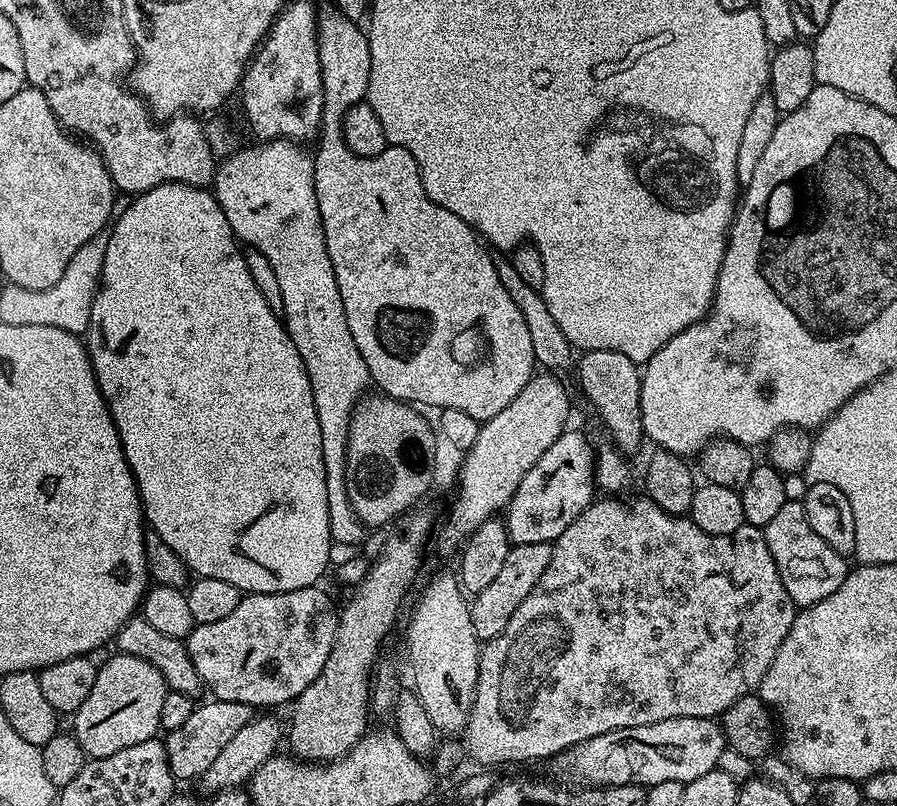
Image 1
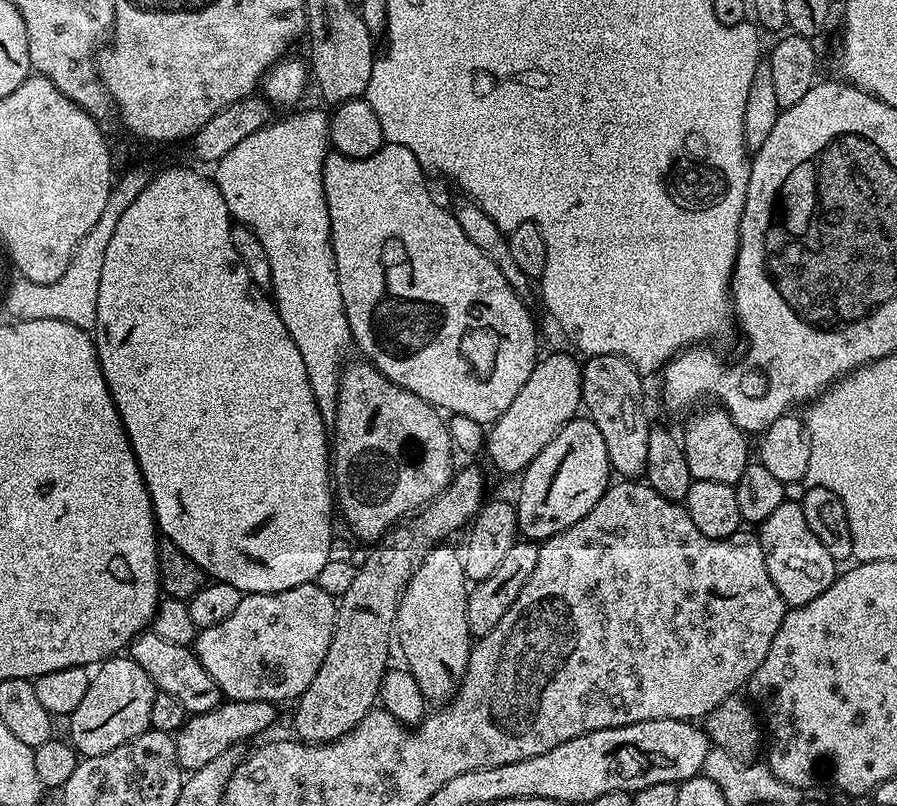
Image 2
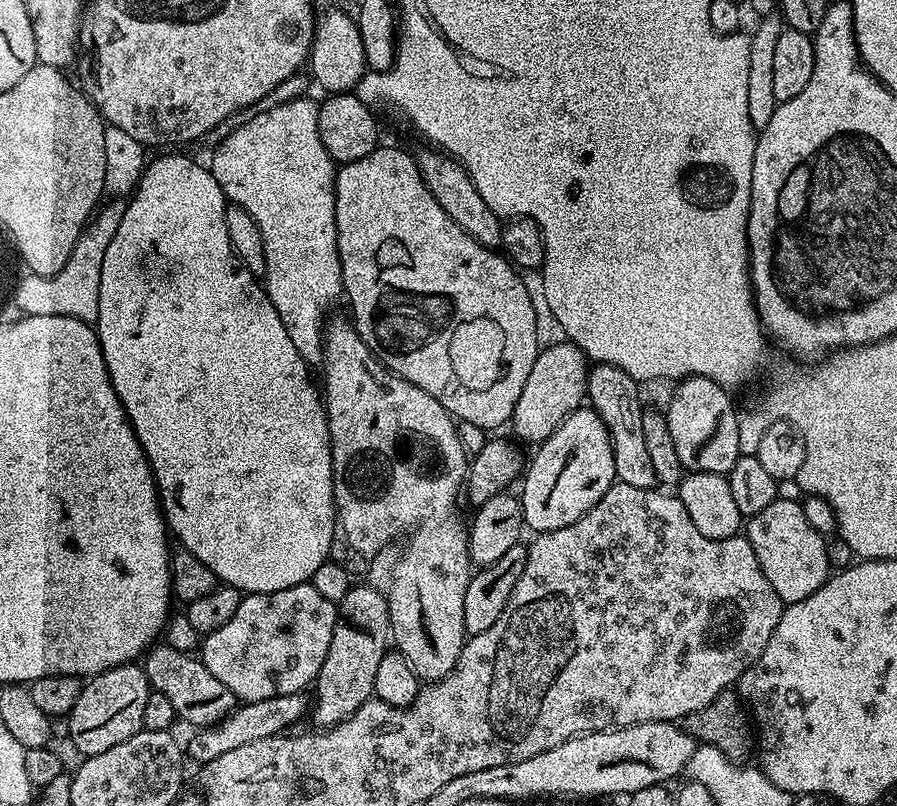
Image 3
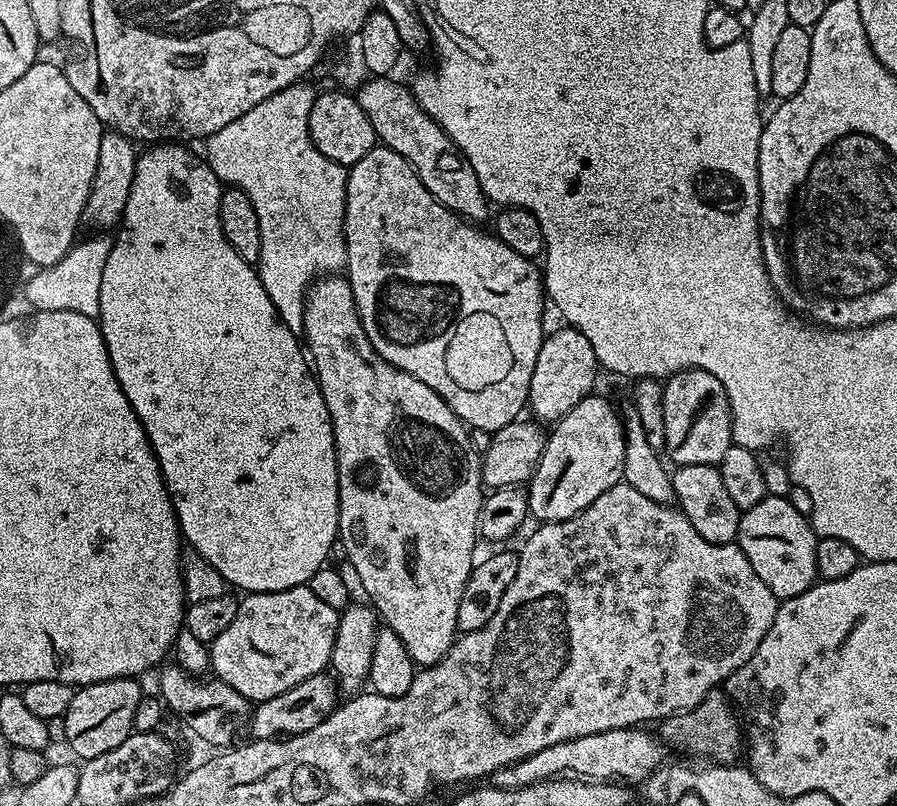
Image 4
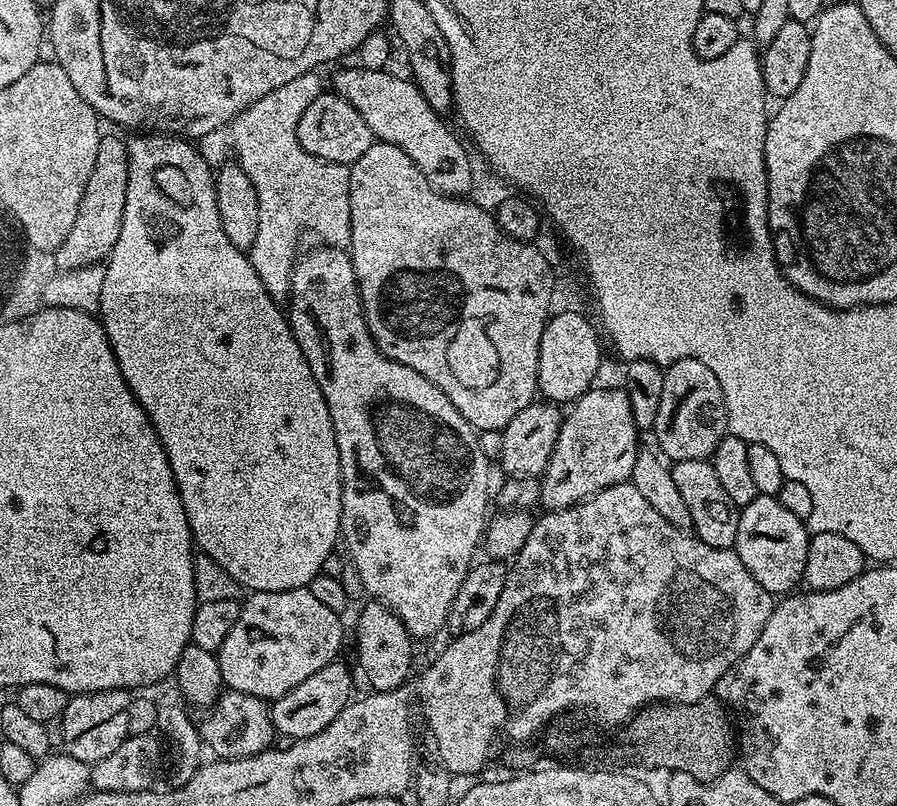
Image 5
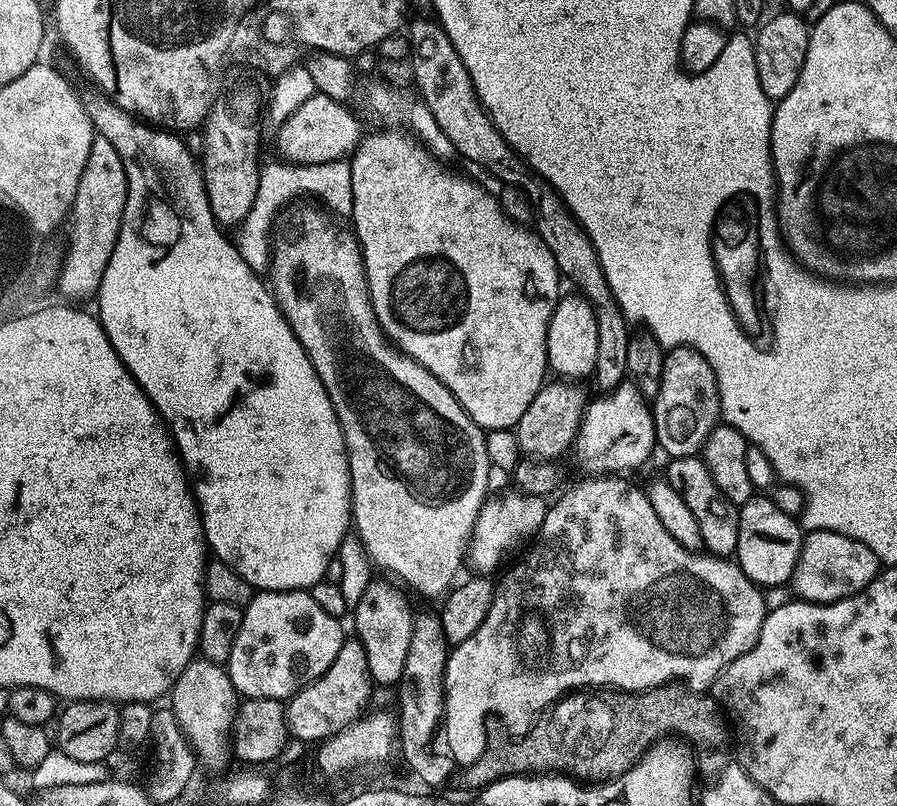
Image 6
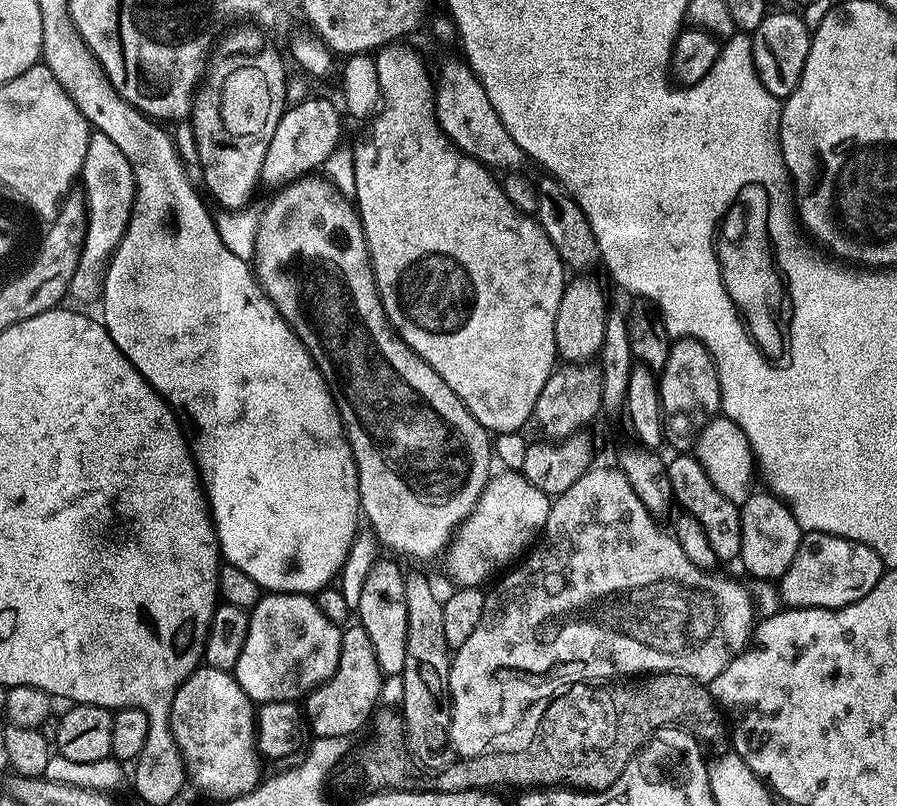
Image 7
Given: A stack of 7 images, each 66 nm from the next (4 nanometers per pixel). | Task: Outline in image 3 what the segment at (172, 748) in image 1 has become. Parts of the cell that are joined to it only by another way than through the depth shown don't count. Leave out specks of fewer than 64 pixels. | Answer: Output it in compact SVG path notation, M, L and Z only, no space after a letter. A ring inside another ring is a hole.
M295 692L241 703L217 724L209 724L207 728L193 731L192 741L186 744L187 755L192 755L197 760L197 765L203 766L218 759L222 754L227 754L229 750L238 750L238 746L246 742L259 742L261 738L287 733L291 724L296 724L303 716L305 719L309 715L310 700L306 697L304 692Z

